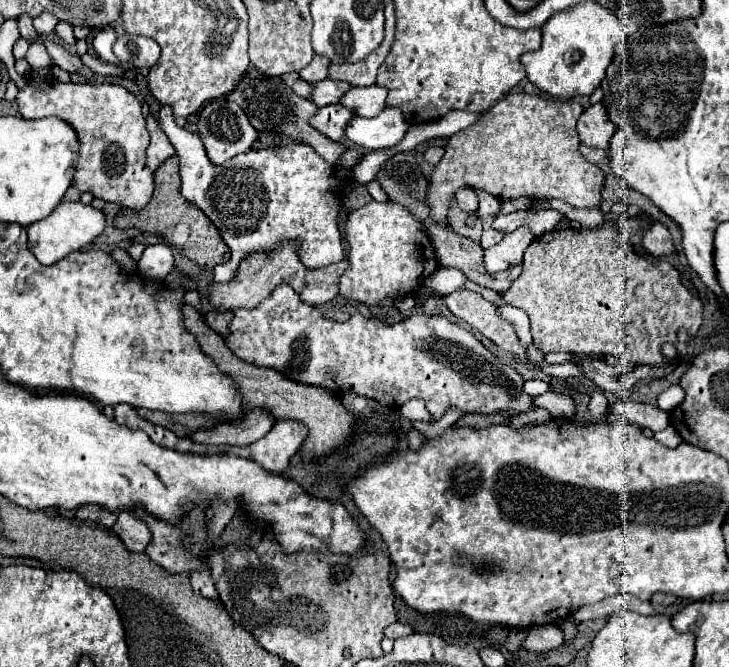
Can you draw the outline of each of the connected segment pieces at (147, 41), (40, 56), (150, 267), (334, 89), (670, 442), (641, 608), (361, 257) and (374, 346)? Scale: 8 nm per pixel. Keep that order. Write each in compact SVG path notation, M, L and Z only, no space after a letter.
M121 34L113 44L115 54L121 62L129 62L137 68L151 68L159 60L159 44L147 36L139 34Z
M33 42L33 44L29 46L29 52L27 52L27 62L29 62L29 66L31 66L33 70L53 66L51 56L47 54L47 50L45 50L45 46L43 46L41 42Z
M167 244L147 246L141 260L137 262L137 270L143 270L151 280L165 280L169 270L173 268L173 252Z
M325 78L321 82L317 82L311 90L311 102L315 106L327 106L327 104L337 104L339 98L349 90L351 86L347 82L339 82L339 80L331 80Z
M669 426L667 432L655 432L655 440L661 442L663 446L667 446L667 448L677 448L683 442L673 426Z
M617 594L617 596L605 598L601 602L597 602L597 604L589 604L589 606L583 606L583 608L575 610L573 612L573 618L577 622L583 622L583 620L591 620L591 618L611 616L611 614L621 612L625 608L635 610L635 612L641 612L641 614L649 614L649 616L655 614L655 608L651 606L651 602L639 600L637 596L631 596L631 594Z
M371 200L351 212L345 234L349 240L347 260L351 266L345 276L341 276L339 294L347 300L365 302L369 306L381 304L385 298L397 300L415 290L423 278L439 268L427 226L397 202L379 204Z
M287 284L277 286L253 310L237 308L225 344L249 364L271 366L293 382L319 386L331 394L355 392L383 406L421 398L435 420L451 406L475 414L509 408L523 414L533 406L531 396L523 392L521 374L445 316L413 314L401 322L387 322L385 316L367 318L355 312L347 322L335 322L305 304Z

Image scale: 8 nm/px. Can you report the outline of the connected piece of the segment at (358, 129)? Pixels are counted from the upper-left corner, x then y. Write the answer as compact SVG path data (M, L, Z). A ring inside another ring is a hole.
M385 108L373 118L355 114L355 118L351 118L349 126L345 128L345 138L365 150L381 150L395 146L405 136L407 128L409 124L405 122L401 110Z

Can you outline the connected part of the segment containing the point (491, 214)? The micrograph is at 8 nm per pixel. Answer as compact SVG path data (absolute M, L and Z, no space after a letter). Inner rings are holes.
M475 188L475 194L477 194L477 198L479 198L479 210L477 210L477 216L479 218L495 218L497 214L497 198L495 196L491 196L489 192L485 192L485 190L481 190L481 188Z

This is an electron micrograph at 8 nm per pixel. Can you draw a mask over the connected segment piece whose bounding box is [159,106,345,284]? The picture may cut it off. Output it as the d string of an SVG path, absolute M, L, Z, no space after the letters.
M169 106L161 108L159 124L163 132L169 136L171 144L177 150L179 156L179 176L181 176L181 188L179 192L193 202L197 208L201 208L209 220L217 226L223 242L231 250L231 260L223 264L221 268L213 270L215 282L229 282L237 274L239 262L253 254L253 252L267 252L275 250L279 244L293 240L297 242L297 254L301 262L307 268L325 268L333 262L341 262L345 258L341 230L339 230L339 212L344 206L342 194L344 192L342 179L337 176L333 166L329 166L311 146L305 144L291 144L291 146L279 146L279 148L263 148L263 150L247 150L237 154L235 158L229 158L229 162L221 166L213 166L209 162L209 156L205 154L205 146L201 142L199 134L193 134L184 127L175 124L175 118L169 110Z

